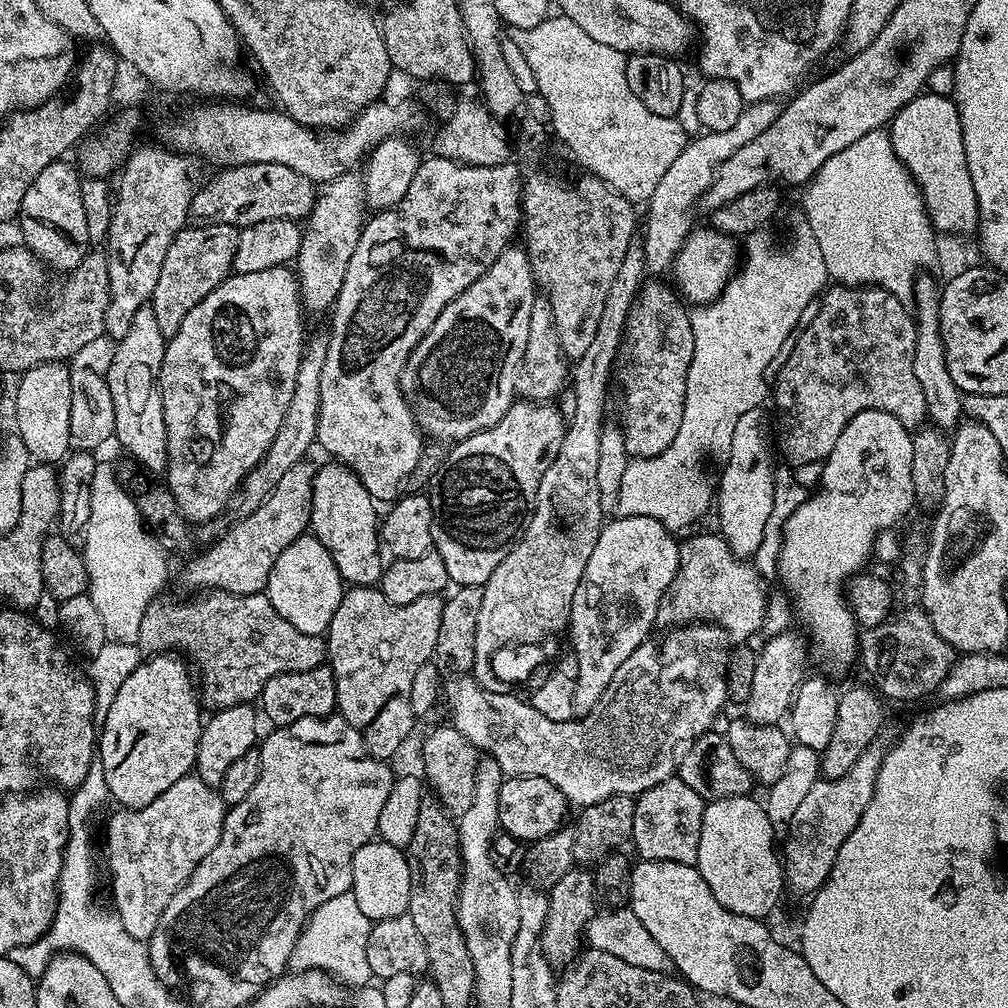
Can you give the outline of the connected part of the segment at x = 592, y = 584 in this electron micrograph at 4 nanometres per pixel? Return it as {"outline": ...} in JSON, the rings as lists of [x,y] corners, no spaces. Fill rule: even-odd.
{"outline":[[[645,515],[618,516],[616,520],[607,521],[592,549],[582,580],[578,582],[578,590],[574,590],[574,602],[570,617],[570,633],[572,632],[572,648],[578,666],[576,688],[572,692],[572,714],[580,719],[590,714],[598,700],[605,693],[610,679],[626,658],[643,644],[654,628],[657,610],[664,599],[680,565],[680,545],[675,535],[665,530],[660,522]]]}

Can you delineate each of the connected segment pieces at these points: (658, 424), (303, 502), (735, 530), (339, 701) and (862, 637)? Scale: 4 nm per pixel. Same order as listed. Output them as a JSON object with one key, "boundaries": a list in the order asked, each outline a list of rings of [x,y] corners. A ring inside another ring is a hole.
{"boundaries":[[[[660,278],[650,280],[641,287],[629,310],[622,363],[614,372],[625,392],[619,423],[624,429],[626,450],[632,458],[654,458],[674,442],[674,434],[678,434],[678,426],[682,426],[686,374],[694,352],[692,318],[685,301],[671,283],[663,284]]],[[[303,459],[290,466],[278,486],[274,486],[274,494],[270,494],[258,510],[241,515],[241,520],[217,544],[210,545],[208,552],[193,555],[193,560],[180,572],[181,582],[188,588],[196,588],[192,590],[215,590],[239,596],[264,592],[270,570],[274,570],[274,562],[278,562],[278,554],[282,554],[290,542],[305,535],[312,523],[312,491],[317,465],[308,463]]],[[[763,407],[746,410],[738,418],[726,453],[728,461],[720,472],[720,484],[718,480],[714,488],[714,512],[720,515],[719,535],[741,558],[752,558],[758,550],[774,503],[774,448],[770,443],[770,416],[764,411]]],[[[352,586],[345,591],[342,602],[338,602],[334,618],[330,618],[326,633],[326,664],[334,674],[336,706],[339,715],[360,731],[366,750],[374,758],[391,761],[418,723],[418,717],[411,709],[411,687],[418,668],[435,657],[444,601],[443,595],[427,596],[406,602],[406,606],[394,606],[384,601],[379,587]]],[[[915,607],[908,608],[905,612],[897,611],[883,624],[865,628],[858,636],[859,663],[864,663],[869,678],[873,680],[871,683],[874,685],[875,691],[888,702],[891,700],[920,700],[923,696],[930,695],[931,692],[939,693],[942,682],[950,674],[952,665],[958,659],[957,653],[946,642],[946,638],[942,638],[942,634],[938,634],[938,630],[934,630],[934,622],[930,622],[923,607]]]]}

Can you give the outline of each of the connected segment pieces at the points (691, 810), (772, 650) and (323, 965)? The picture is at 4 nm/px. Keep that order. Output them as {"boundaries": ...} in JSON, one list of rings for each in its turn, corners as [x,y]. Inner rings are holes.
{"boundaries":[[[[673,778],[658,782],[658,786],[650,786],[650,790],[635,797],[635,802],[630,844],[631,847],[636,847],[638,856],[643,860],[676,861],[695,865],[706,801],[694,794],[694,790],[686,786],[686,782]]],[[[780,632],[765,642],[764,649],[757,651],[750,694],[742,705],[743,715],[750,723],[779,725],[780,719],[783,721],[789,715],[796,690],[806,677],[804,663],[808,660],[808,652],[810,656],[805,637],[801,636],[796,632]]],[[[351,892],[338,894],[338,898],[330,898],[330,902],[322,902],[322,906],[318,906],[318,910],[308,917],[300,932],[296,949],[292,951],[291,971],[303,974],[315,970],[345,985],[367,985],[373,979],[370,962],[366,958],[366,938],[370,938],[372,926],[373,921],[362,914]]]]}

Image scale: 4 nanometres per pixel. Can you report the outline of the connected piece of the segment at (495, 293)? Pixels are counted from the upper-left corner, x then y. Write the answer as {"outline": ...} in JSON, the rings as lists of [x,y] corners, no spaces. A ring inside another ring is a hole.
{"outline":[[[510,246],[506,250],[502,250],[502,254],[498,254],[498,258],[494,258],[494,266],[490,266],[490,270],[486,270],[486,274],[482,274],[482,278],[478,278],[478,282],[466,286],[466,290],[462,290],[462,294],[453,298],[450,306],[446,306],[446,310],[442,310],[442,314],[438,314],[434,326],[430,326],[430,330],[422,338],[422,342],[418,342],[418,346],[414,346],[414,350],[402,370],[400,375],[402,394],[414,414],[416,425],[419,426],[421,433],[433,441],[459,442],[470,438],[474,434],[494,426],[494,422],[498,422],[498,418],[502,418],[502,414],[506,414],[506,410],[510,410],[510,406],[517,399],[516,369],[522,362],[522,350],[526,350],[526,337],[530,335],[530,310],[534,310],[534,302],[538,298],[538,285],[530,270],[530,258],[527,251],[523,247],[516,247]]]}

